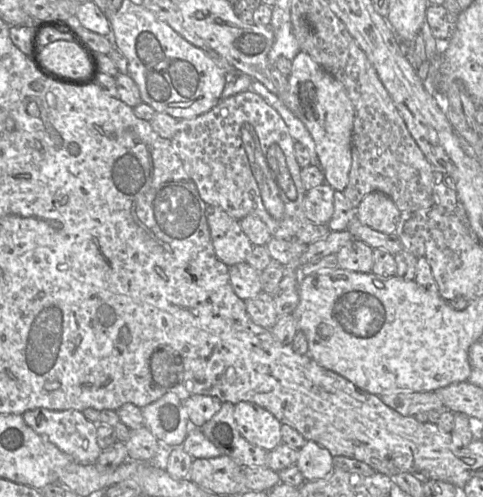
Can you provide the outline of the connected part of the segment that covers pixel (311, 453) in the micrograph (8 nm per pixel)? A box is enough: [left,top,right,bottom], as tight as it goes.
[295,440,334,481]

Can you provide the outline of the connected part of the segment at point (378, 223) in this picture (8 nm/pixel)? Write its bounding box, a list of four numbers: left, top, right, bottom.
[357,191,401,233]

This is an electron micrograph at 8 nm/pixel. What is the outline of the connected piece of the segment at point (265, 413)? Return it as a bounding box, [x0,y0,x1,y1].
[234,401,282,451]

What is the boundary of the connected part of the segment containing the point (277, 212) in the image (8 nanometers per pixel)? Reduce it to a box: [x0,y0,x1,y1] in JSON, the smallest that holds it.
[170,90,310,240]

